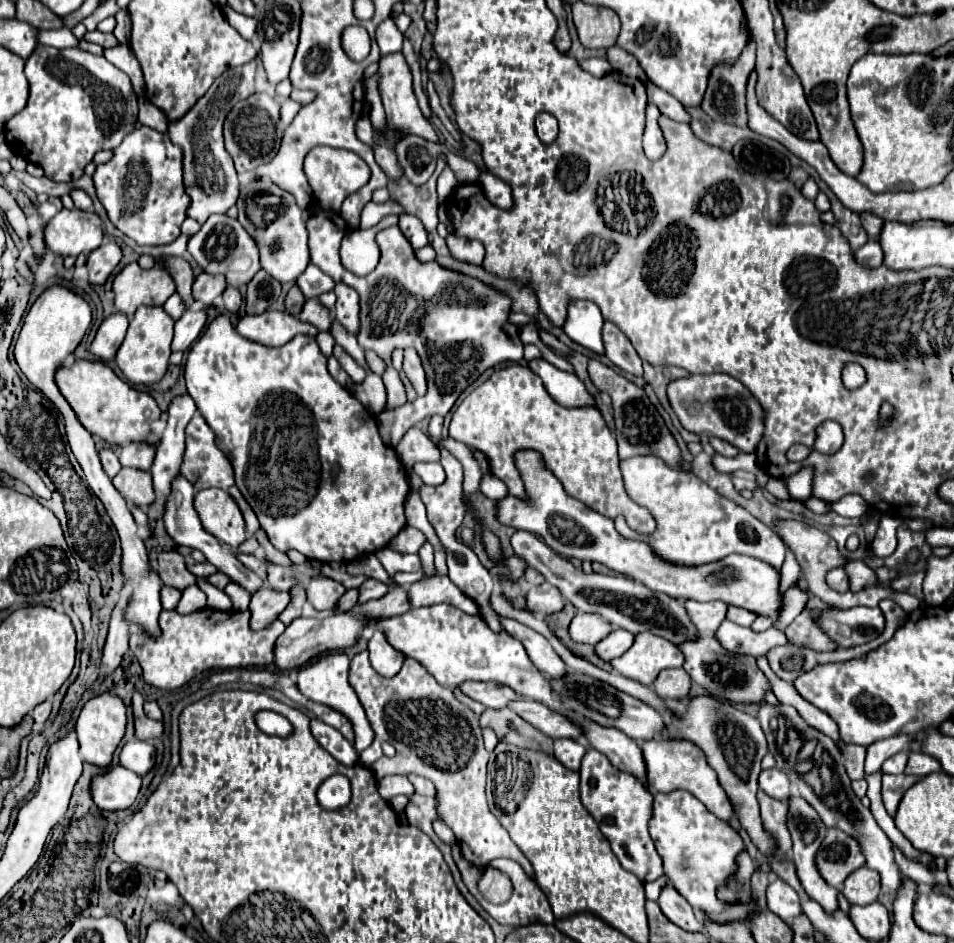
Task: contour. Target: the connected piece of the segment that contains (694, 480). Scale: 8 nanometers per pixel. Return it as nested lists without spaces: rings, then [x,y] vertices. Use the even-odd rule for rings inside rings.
[[[633,456],[621,460],[621,472],[629,498],[635,504],[647,508],[657,522],[653,536],[641,536],[633,532],[623,518],[615,518],[615,528],[621,536],[649,544],[655,556],[675,566],[709,564],[735,552],[763,560],[773,568],[781,568],[785,560],[785,544],[775,534],[775,530],[759,522],[745,508],[719,496],[693,472],[673,470],[657,456]],[[741,526],[743,526],[743,536],[741,536]]]

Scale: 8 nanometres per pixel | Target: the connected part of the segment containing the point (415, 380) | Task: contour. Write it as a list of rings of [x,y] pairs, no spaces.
[[[405,348],[403,372],[407,374],[409,382],[417,390],[417,394],[423,396],[427,390],[427,382],[425,382],[425,372],[423,372],[423,366],[421,366],[421,360],[419,360],[419,354],[415,352],[415,348]]]

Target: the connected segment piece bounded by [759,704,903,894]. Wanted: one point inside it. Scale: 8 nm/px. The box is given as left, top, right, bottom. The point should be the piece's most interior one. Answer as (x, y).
(813, 763)

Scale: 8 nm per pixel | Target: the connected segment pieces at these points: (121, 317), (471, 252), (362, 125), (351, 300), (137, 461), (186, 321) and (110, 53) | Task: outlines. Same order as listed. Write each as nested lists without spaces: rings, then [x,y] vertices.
[[[111,314],[109,318],[103,320],[103,324],[99,326],[95,340],[89,346],[89,352],[99,358],[99,360],[113,360],[123,338],[125,338],[125,330],[127,330],[127,316],[125,314]]]
[[[449,236],[447,246],[449,246],[453,258],[467,262],[467,264],[481,266],[483,256],[485,256],[485,248],[483,248],[483,244],[479,244],[479,240],[463,240],[457,236]]]
[[[368,115],[359,118],[355,131],[356,135],[359,136],[359,140],[363,140],[365,144],[371,144],[371,148],[373,148],[373,129]]]
[[[337,284],[335,294],[337,294],[335,318],[355,336],[359,332],[359,294],[347,284]]]
[[[125,444],[119,452],[119,462],[123,468],[149,470],[155,456],[155,446],[149,444]]]
[[[187,308],[183,316],[175,322],[175,336],[171,342],[171,352],[185,352],[185,348],[189,348],[199,338],[205,322],[207,322],[207,314],[203,310],[193,312]]]
[[[127,44],[123,46],[115,46],[113,50],[105,50],[105,58],[115,64],[117,68],[121,68],[133,82],[133,90],[137,92],[137,96],[143,96],[145,94],[145,82],[143,82],[143,72],[141,72],[141,66],[135,58],[135,54],[131,52],[131,48]]]

